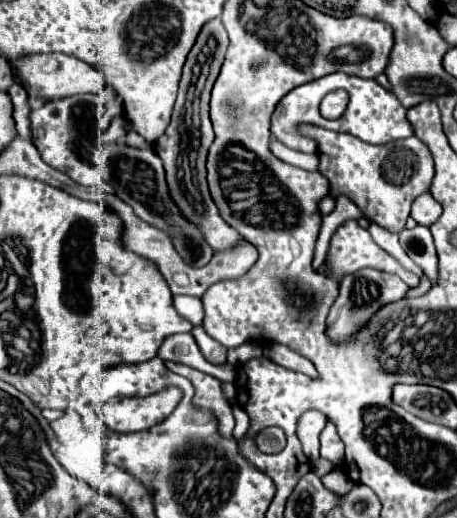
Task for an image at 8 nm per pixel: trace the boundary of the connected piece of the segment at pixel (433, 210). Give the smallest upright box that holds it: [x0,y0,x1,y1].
[411,193,441,227]

